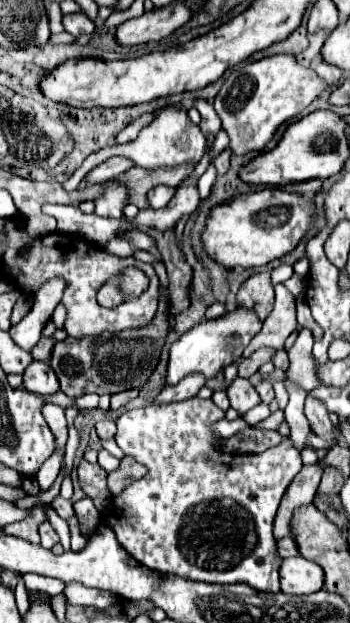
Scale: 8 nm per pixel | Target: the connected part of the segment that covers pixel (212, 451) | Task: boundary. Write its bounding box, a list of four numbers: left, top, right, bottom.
[102,397,302,593]

